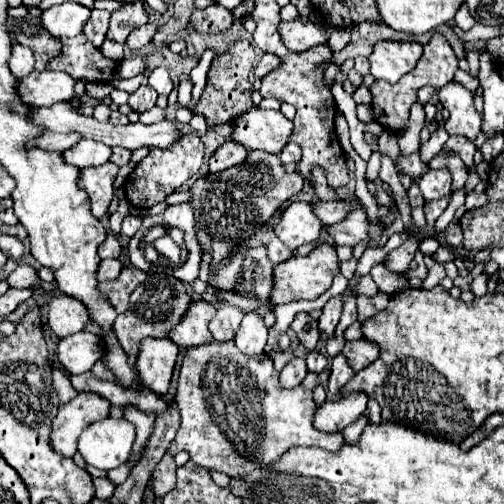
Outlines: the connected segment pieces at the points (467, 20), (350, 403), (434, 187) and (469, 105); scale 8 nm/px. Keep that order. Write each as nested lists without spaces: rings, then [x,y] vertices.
[[[461,4],[461,8],[457,10],[457,16],[455,16],[455,22],[457,22],[457,26],[459,26],[463,32],[467,32],[469,28],[473,28],[475,20],[473,20],[473,16],[469,14],[467,4]]]
[[[353,392],[341,396],[339,400],[325,400],[317,410],[313,424],[321,432],[343,432],[343,428],[355,422],[367,406],[367,396],[363,392]]]
[[[447,168],[427,170],[419,178],[419,188],[425,200],[437,200],[441,196],[447,196],[451,190],[451,172]]]
[[[449,82],[437,92],[437,96],[443,108],[449,110],[449,118],[443,124],[449,136],[465,136],[473,142],[481,126],[481,116],[473,106],[473,94],[463,84]]]

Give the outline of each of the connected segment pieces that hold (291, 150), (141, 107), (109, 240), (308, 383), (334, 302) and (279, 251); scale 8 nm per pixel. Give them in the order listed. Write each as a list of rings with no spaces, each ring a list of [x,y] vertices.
[[[289,142],[289,144],[281,150],[279,158],[281,158],[281,162],[283,162],[285,166],[287,166],[289,162],[299,162],[299,160],[301,160],[301,148],[299,148],[297,144]]]
[[[139,86],[131,96],[129,96],[129,106],[133,108],[133,112],[137,114],[143,114],[145,110],[153,108],[155,106],[155,100],[157,100],[157,92],[149,86]]]
[[[107,236],[103,240],[103,244],[99,246],[99,256],[101,258],[119,258],[119,254],[121,254],[119,240],[115,236]]]
[[[325,368],[321,374],[307,374],[305,376],[305,380],[301,382],[305,388],[309,388],[309,390],[313,390],[315,386],[319,386],[319,384],[325,384],[327,382],[327,374],[329,374],[329,368]]]
[[[343,294],[331,298],[325,308],[323,308],[323,314],[319,318],[319,330],[323,334],[327,334],[329,338],[335,334],[335,326],[339,322],[339,316],[341,316],[341,310],[343,310]]]
[[[271,238],[265,244],[265,248],[267,248],[267,256],[269,256],[269,260],[273,260],[273,264],[281,264],[293,256],[293,252],[279,238]]]

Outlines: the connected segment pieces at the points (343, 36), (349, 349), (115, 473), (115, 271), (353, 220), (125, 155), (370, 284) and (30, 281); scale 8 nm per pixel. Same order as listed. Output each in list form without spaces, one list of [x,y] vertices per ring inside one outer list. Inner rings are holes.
[[[334,28],[327,42],[333,53],[341,51],[350,42],[350,30],[350,28]]]
[[[357,340],[357,342],[345,342],[341,354],[347,358],[349,366],[353,366],[353,372],[363,370],[379,356],[379,346],[375,342]]]
[[[125,464],[125,466],[121,466],[121,468],[115,468],[115,470],[111,470],[109,474],[107,474],[107,478],[115,484],[115,486],[119,486],[119,484],[123,484],[125,480],[127,480],[127,476],[131,474],[131,470],[129,470],[129,464]]]
[[[101,260],[99,270],[97,270],[97,280],[99,282],[107,282],[107,280],[115,280],[121,272],[121,262],[119,260]]]
[[[355,210],[351,216],[347,216],[345,220],[327,226],[329,236],[333,238],[335,246],[355,246],[359,242],[367,242],[369,240],[369,222],[367,222],[367,214],[363,210]]]
[[[113,148],[113,154],[111,154],[109,162],[113,162],[115,166],[125,166],[125,164],[129,162],[131,154],[133,154],[131,150],[123,150],[123,148]]]
[[[363,276],[363,278],[357,282],[357,286],[355,286],[355,296],[359,296],[359,294],[369,294],[369,296],[373,296],[373,294],[377,294],[377,292],[379,292],[379,288],[377,288],[377,284],[373,282],[371,276]]]
[[[27,264],[17,266],[17,268],[7,276],[9,288],[33,288],[37,282],[39,282],[37,270],[33,270],[33,268],[27,266]]]

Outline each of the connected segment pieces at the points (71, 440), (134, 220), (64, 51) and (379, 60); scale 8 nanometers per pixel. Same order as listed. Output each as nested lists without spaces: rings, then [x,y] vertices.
[[[81,392],[71,402],[63,404],[53,418],[53,432],[49,436],[51,448],[61,456],[71,458],[77,450],[79,434],[93,422],[109,416],[109,402],[97,394]]]
[[[125,216],[125,218],[123,218],[123,230],[121,230],[121,232],[123,232],[125,236],[131,238],[139,228],[141,228],[141,216]]]
[[[83,34],[77,38],[61,40],[61,56],[55,56],[47,68],[61,70],[75,80],[87,80],[95,84],[107,84],[117,72],[117,62],[105,58],[99,48],[95,48]]]
[[[377,42],[369,56],[371,74],[375,78],[395,84],[401,76],[411,72],[423,54],[423,46],[417,42]]]

